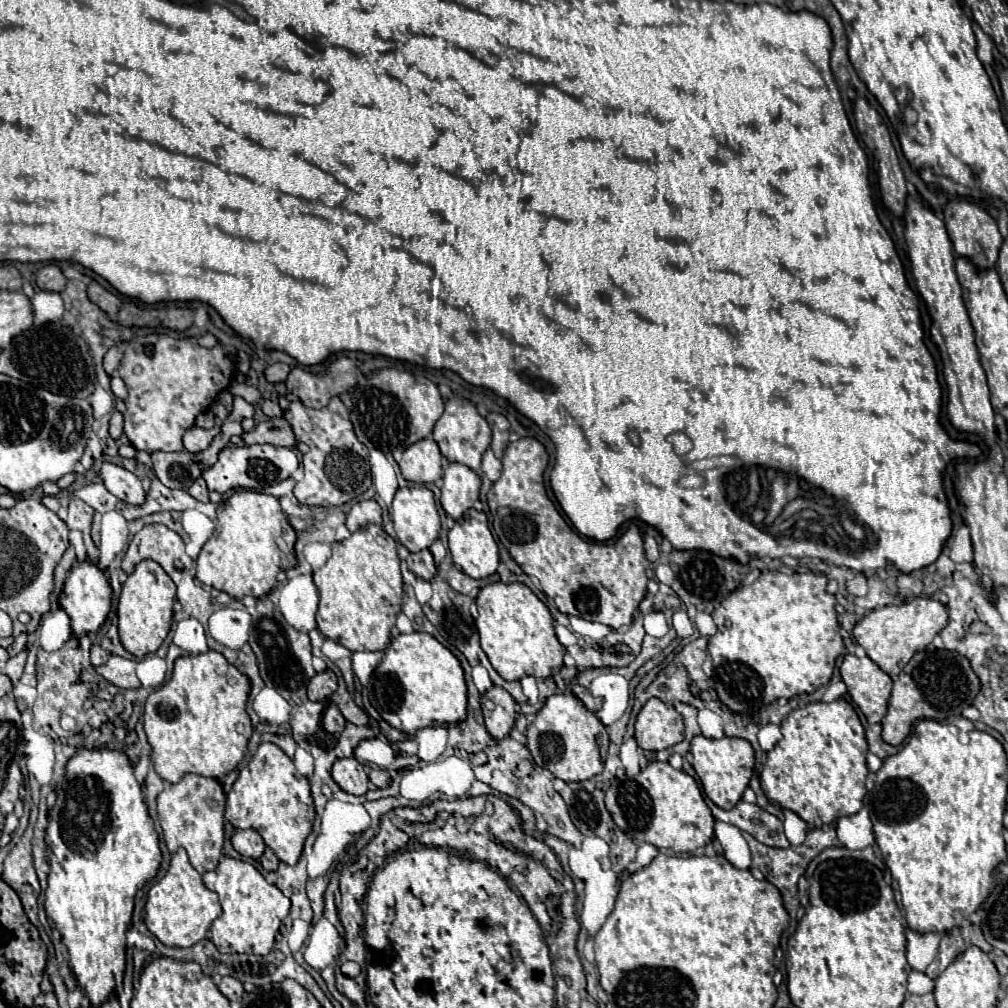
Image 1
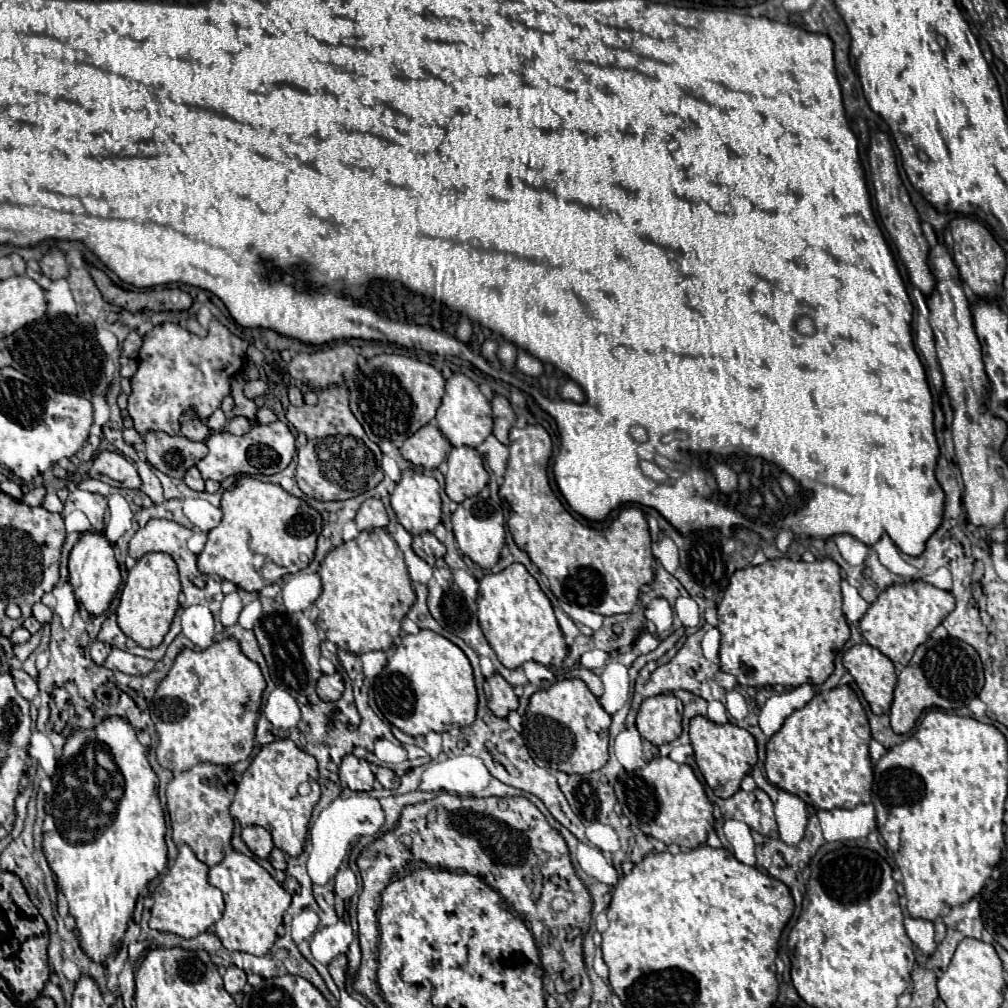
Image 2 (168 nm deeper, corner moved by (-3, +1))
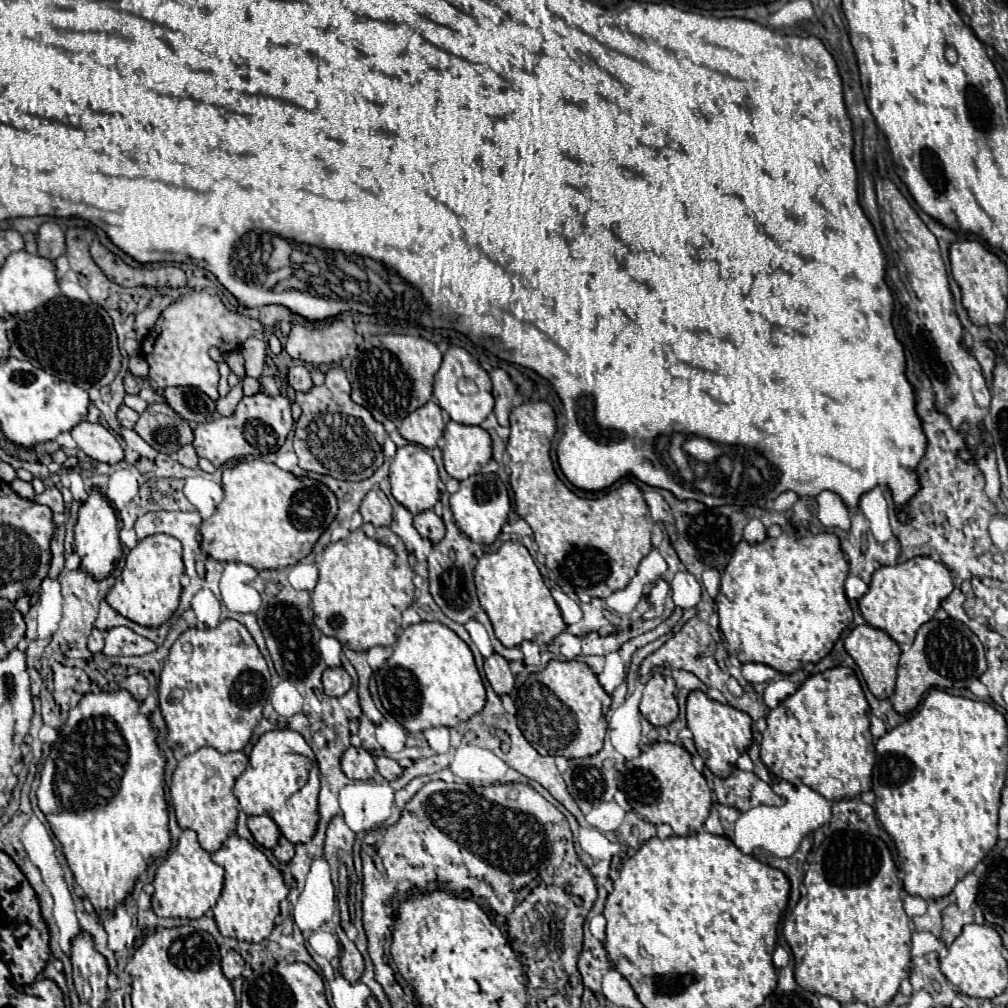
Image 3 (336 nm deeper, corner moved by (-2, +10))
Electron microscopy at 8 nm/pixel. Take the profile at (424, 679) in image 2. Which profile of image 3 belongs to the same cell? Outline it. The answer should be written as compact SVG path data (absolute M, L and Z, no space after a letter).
M419 622L407 626L393 648L393 656L375 676L383 708L409 732L423 732L433 726L457 726L463 720L469 720L473 714L481 712L485 706L485 686L475 666L469 646L441 622Z

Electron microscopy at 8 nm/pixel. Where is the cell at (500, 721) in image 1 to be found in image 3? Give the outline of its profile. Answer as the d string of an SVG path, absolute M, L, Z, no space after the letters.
M491 654L489 658L485 658L485 676L489 680L489 684L493 686L493 690L501 696L501 694L511 694L513 684L515 684L515 676L509 670L509 662L499 656L499 654Z

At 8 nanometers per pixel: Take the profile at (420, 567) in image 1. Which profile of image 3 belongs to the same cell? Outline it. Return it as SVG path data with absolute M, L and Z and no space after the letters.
M433 510L419 512L415 516L415 528L423 538L429 538L433 544L445 536L445 524Z

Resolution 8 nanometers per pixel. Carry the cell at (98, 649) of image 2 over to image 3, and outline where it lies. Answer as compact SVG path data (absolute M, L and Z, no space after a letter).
M93 628L91 636L89 636L89 650L91 650L91 652L101 652L103 646L105 646L105 636L103 636L103 632L97 630L97 628Z

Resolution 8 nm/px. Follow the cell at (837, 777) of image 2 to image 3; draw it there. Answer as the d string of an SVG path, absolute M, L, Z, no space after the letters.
M837 666L813 674L791 696L781 700L777 708L769 710L767 728L763 732L763 740L759 748L761 760L775 776L791 782L793 786L805 784L831 802L841 798L857 798L863 792L871 790L871 772L875 764L869 718L871 718L871 708L851 668Z

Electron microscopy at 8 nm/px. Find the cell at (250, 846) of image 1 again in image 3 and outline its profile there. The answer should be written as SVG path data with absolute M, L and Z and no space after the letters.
M251 816L247 820L247 826L261 846L275 848L281 832L279 832L279 826L269 816Z

